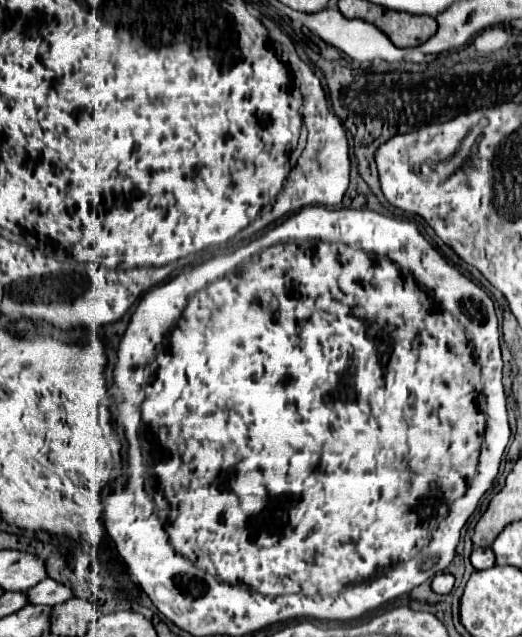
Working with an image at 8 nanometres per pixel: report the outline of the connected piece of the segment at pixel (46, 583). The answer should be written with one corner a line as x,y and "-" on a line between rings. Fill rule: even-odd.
43,579
37,587
29,589
25,595
29,597
27,601
31,605
47,605
47,607
51,607
51,605
57,605
59,601
67,601
73,593
71,593
69,587
65,587
65,585
61,585
61,583
53,581
53,579

